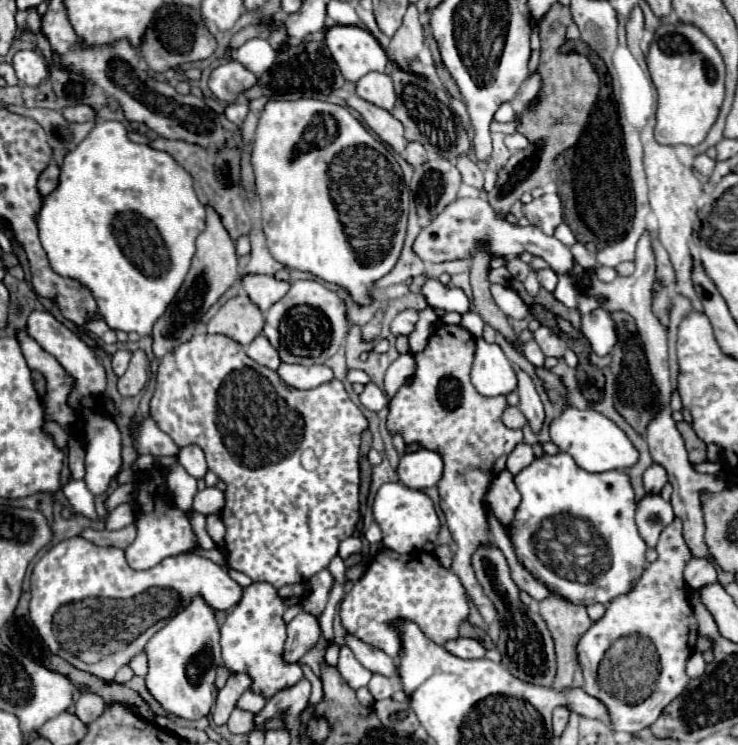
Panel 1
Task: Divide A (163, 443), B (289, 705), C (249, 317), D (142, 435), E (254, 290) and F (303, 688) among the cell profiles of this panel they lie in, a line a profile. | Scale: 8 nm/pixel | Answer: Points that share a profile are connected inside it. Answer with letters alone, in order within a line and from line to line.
A D
B F
C
E

